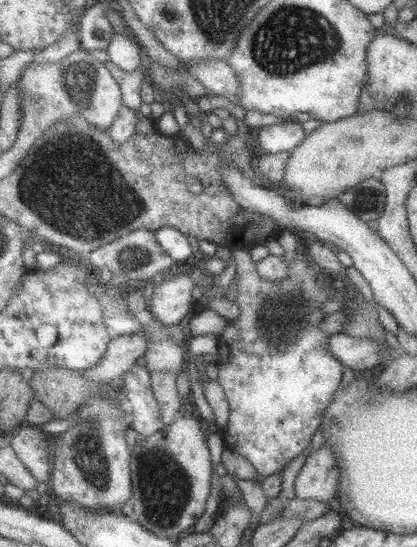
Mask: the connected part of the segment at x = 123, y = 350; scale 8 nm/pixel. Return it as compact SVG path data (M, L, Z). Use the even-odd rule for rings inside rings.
M144 332L134 336L117 336L109 344L109 350L96 367L81 373L93 382L109 382L112 378L125 376L132 369L139 356L145 356L149 341Z

